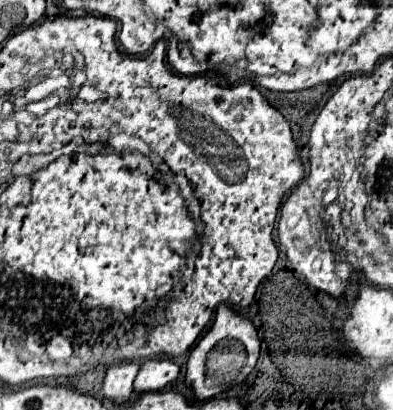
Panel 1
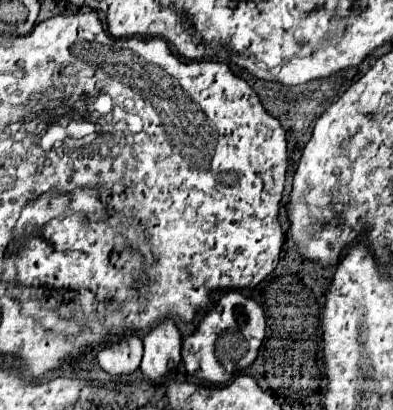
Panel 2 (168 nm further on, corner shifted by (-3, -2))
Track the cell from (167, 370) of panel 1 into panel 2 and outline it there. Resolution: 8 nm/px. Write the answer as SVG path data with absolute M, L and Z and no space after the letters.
M174 319L160 321L154 329L144 335L144 357L142 357L142 373L148 379L160 379L180 363L182 339Z

